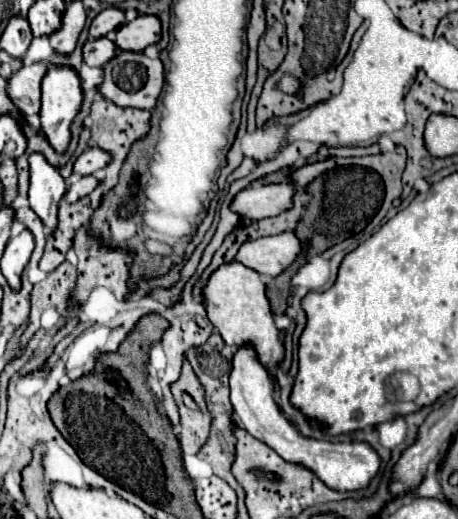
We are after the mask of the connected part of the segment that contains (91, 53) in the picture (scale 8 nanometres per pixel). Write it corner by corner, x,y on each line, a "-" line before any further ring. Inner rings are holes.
107,38
87,40
83,44
83,62
87,66
103,66
111,56
115,56
115,44

